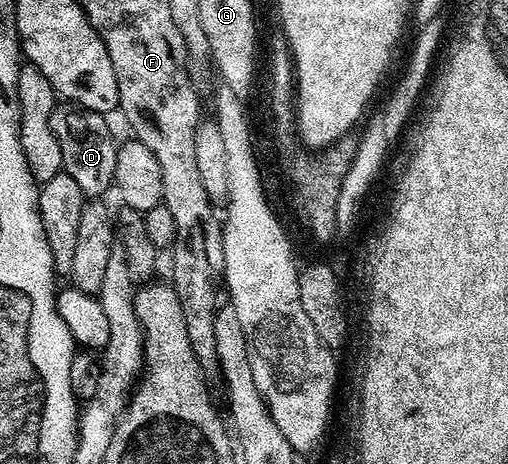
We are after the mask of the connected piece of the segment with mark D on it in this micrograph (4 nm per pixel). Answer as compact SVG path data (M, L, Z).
M57 104L50 116L50 128L54 132L54 140L58 140L58 146L62 148L63 173L78 180L78 188L82 188L84 197L88 200L104 196L108 189L110 191L113 189L115 183L118 142L112 139L108 121L105 115L75 104Z

